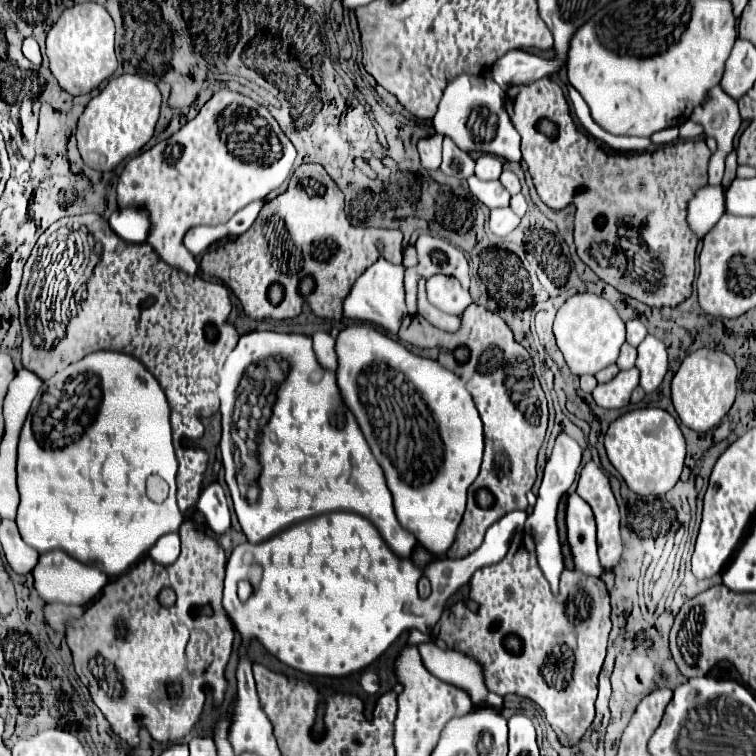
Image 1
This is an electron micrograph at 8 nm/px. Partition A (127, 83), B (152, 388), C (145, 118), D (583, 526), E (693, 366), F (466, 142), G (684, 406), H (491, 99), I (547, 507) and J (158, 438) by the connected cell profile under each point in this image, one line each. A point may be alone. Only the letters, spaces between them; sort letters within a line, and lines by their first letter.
A C
B J
D
E G
F H
I

